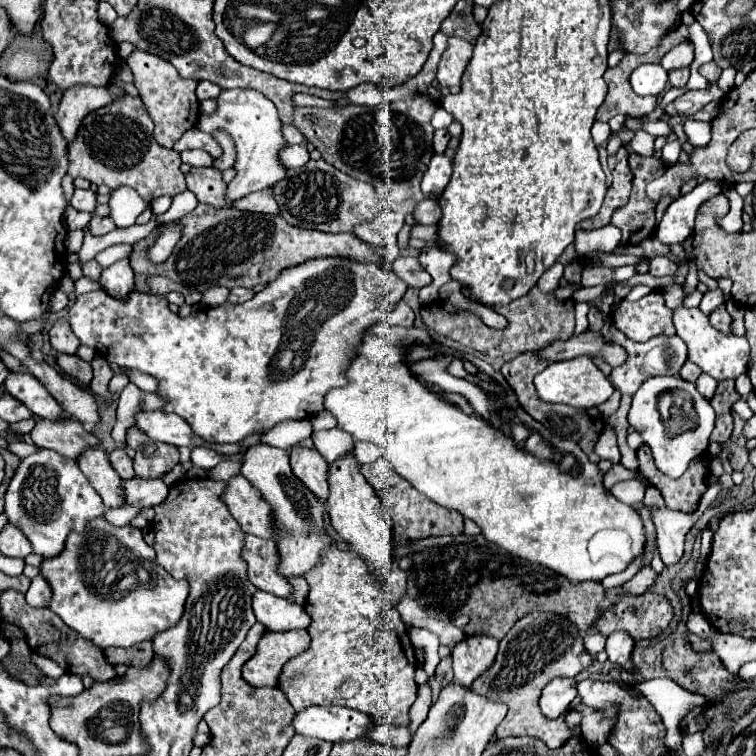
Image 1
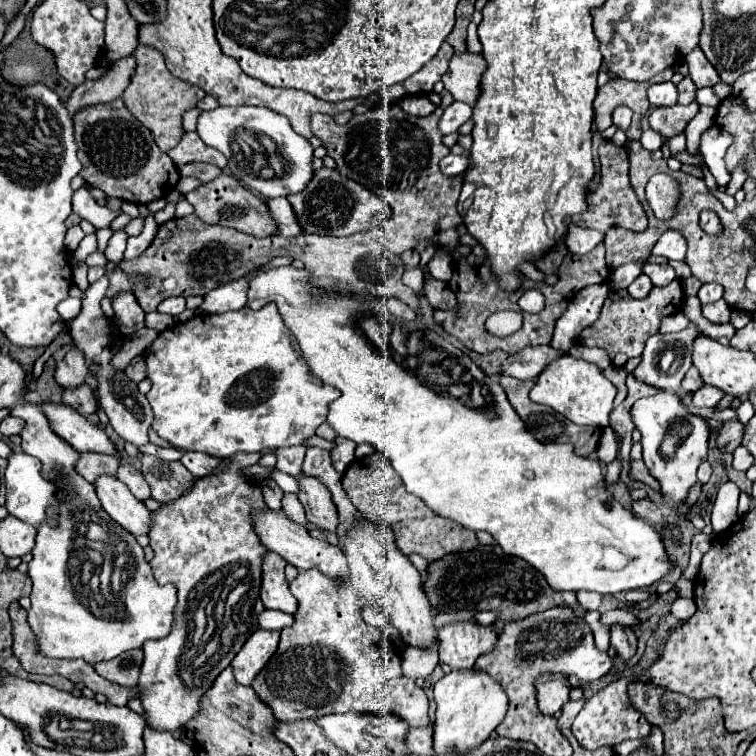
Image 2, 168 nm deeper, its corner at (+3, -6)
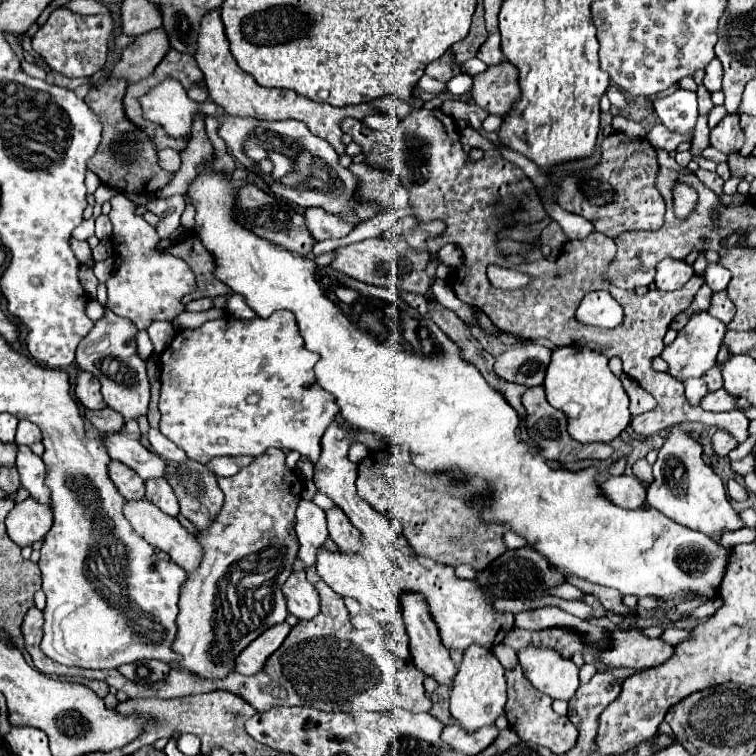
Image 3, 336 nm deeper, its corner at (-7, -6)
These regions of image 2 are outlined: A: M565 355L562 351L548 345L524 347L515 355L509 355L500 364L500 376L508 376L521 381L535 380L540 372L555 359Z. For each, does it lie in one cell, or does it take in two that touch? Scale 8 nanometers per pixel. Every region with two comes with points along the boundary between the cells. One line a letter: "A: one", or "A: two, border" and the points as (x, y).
A: one

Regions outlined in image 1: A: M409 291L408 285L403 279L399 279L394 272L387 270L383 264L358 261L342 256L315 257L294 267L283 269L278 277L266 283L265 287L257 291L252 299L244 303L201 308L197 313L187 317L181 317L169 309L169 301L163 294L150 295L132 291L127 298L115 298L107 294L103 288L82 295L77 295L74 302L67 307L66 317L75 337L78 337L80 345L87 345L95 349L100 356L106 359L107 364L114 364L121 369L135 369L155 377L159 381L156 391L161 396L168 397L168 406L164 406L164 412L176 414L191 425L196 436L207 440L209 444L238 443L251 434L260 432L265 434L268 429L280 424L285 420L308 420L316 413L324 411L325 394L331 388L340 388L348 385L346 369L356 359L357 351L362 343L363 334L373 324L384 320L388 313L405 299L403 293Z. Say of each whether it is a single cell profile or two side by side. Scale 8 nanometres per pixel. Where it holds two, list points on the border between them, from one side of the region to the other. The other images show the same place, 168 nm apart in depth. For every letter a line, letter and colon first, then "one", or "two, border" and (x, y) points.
A: one

